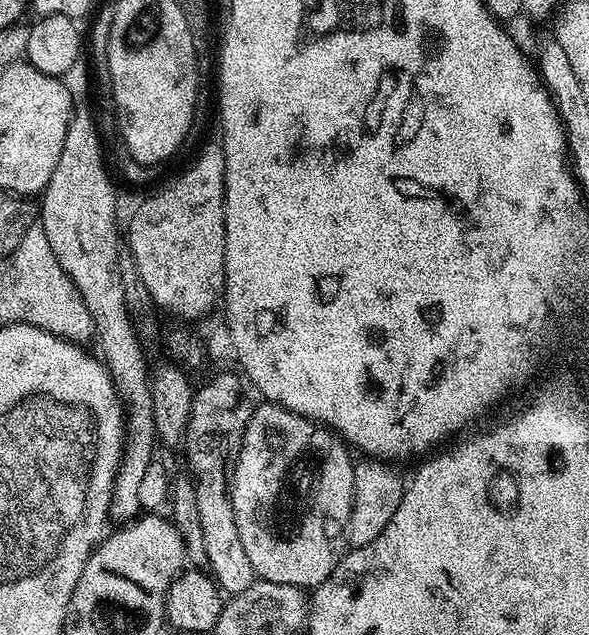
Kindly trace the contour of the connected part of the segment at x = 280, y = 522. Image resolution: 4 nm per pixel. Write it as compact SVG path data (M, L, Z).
M260 402L253 407L236 467L232 469L230 495L238 536L259 579L314 590L330 578L346 552L356 481L356 464L351 455L344 437L325 424L294 414L281 404Z

